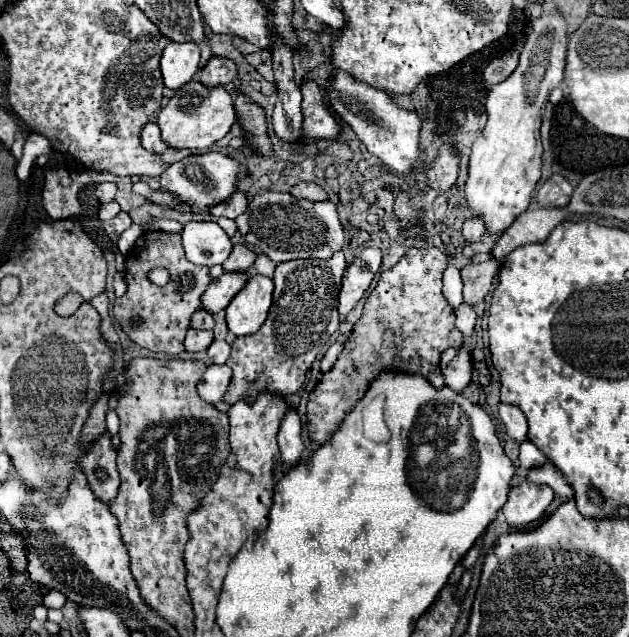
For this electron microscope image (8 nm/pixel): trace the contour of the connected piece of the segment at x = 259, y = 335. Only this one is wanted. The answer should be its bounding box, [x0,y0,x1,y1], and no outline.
[224,252,346,404]

